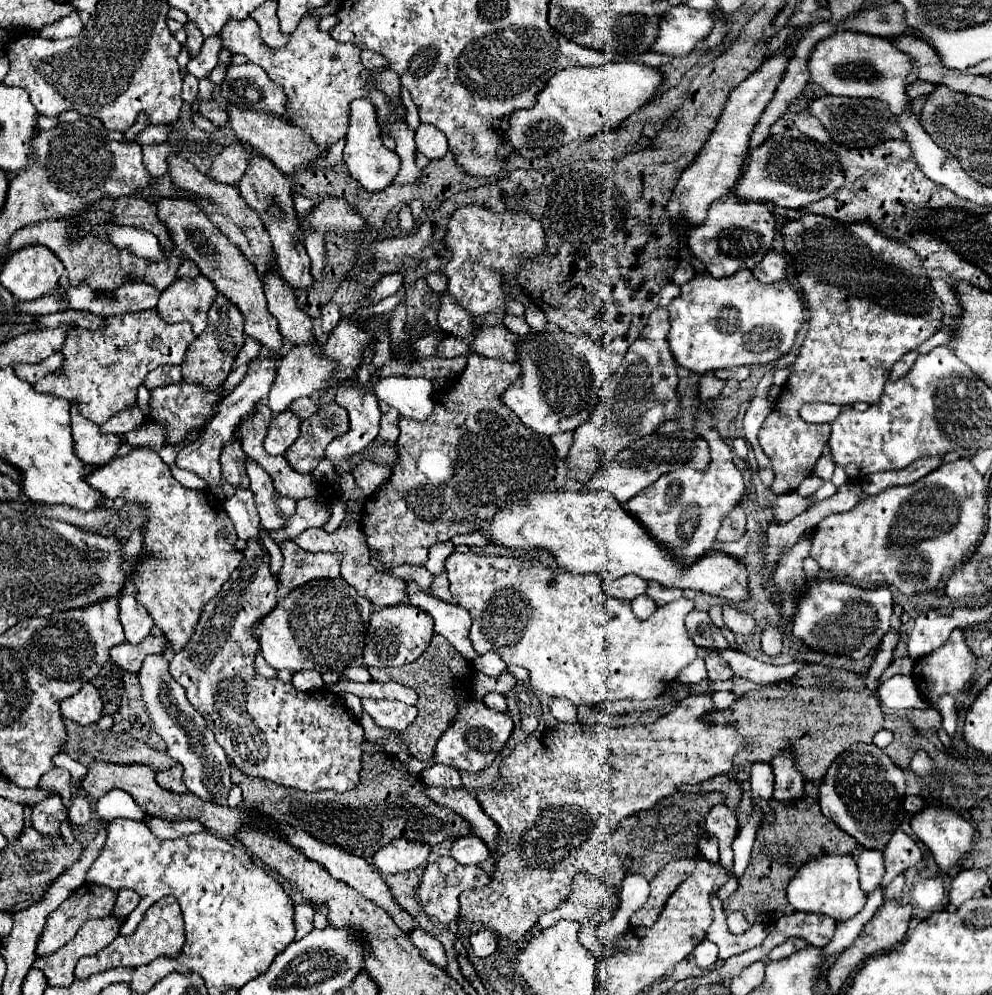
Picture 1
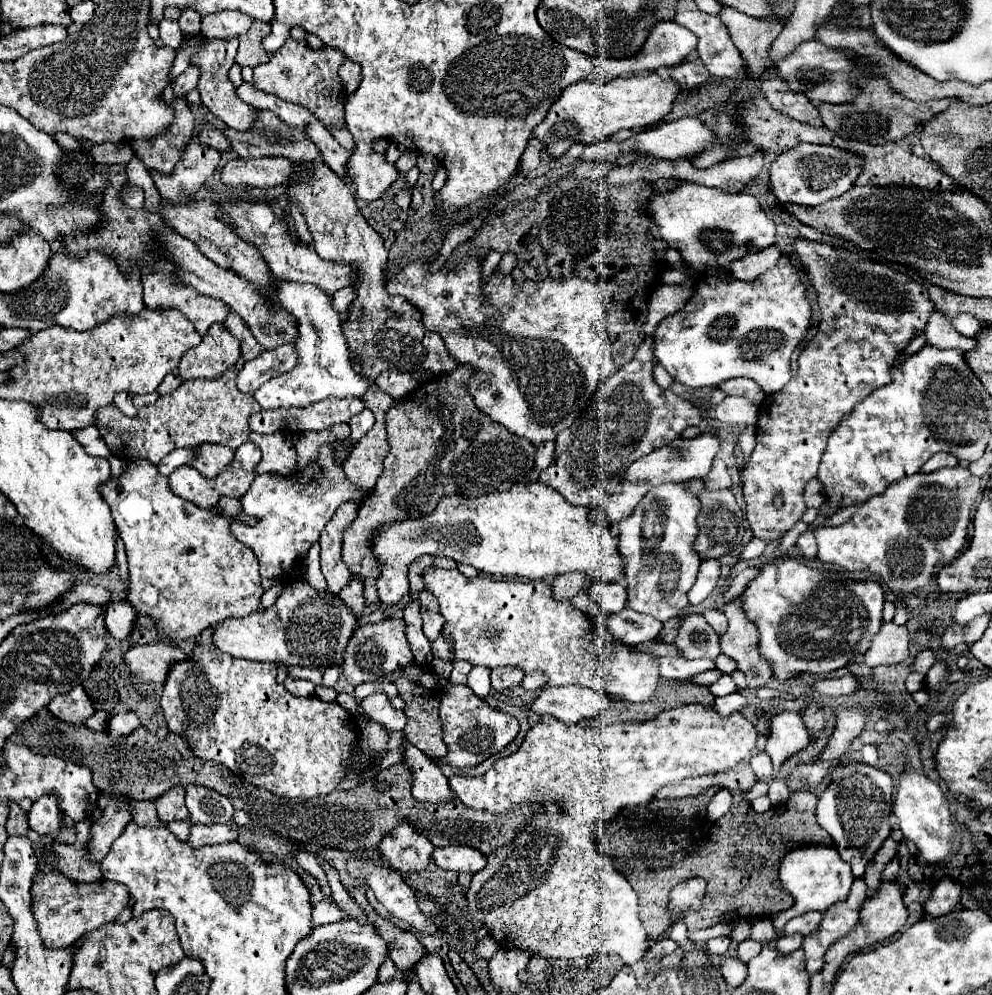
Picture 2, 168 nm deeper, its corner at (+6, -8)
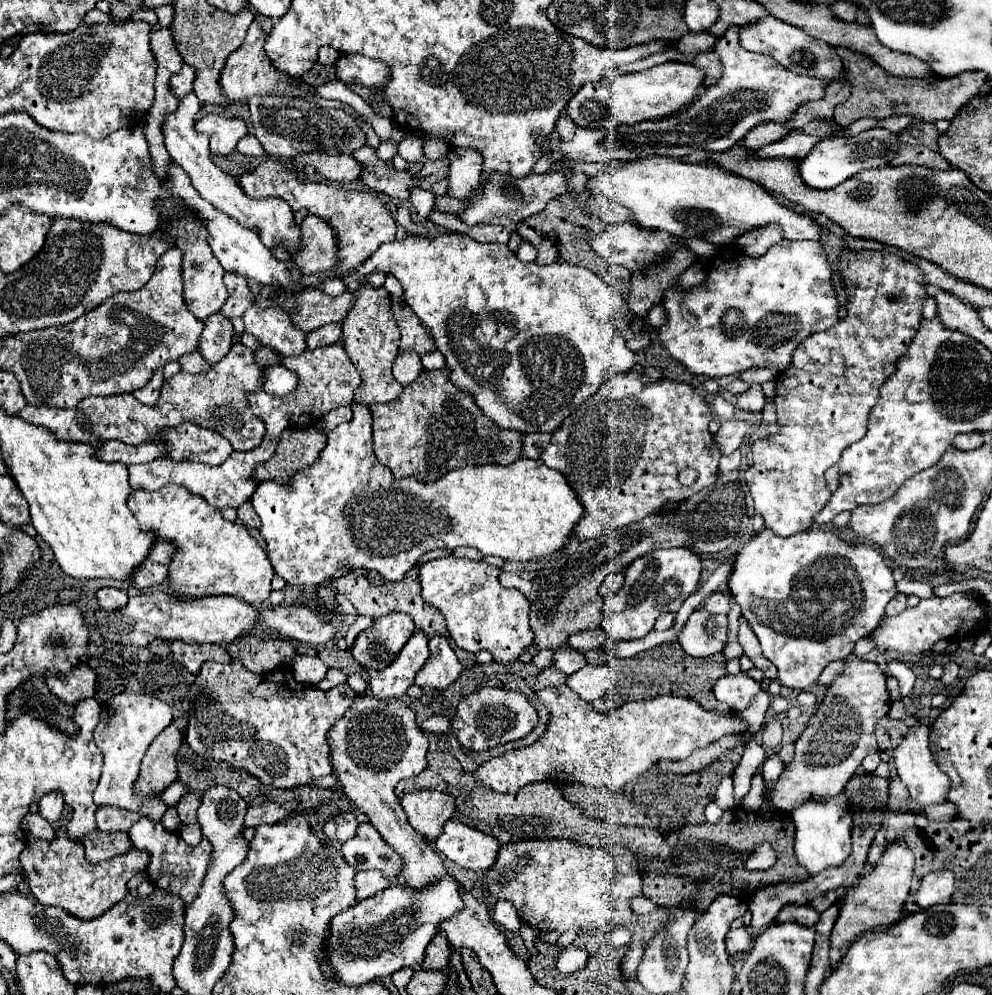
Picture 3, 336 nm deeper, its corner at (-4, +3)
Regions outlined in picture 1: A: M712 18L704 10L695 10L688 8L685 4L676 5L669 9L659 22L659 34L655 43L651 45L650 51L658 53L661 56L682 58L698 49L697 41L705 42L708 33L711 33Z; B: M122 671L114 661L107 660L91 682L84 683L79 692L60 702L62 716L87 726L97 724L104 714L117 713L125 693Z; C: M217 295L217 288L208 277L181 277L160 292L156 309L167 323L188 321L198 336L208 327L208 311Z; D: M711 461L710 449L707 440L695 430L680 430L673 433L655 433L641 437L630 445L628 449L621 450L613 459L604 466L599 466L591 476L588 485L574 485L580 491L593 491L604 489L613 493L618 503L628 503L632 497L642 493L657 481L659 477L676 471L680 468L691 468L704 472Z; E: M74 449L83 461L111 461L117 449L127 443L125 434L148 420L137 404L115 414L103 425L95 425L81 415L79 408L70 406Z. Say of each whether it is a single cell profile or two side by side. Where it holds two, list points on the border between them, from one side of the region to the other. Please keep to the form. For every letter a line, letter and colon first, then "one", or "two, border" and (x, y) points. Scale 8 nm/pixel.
A: one
B: two, border (91, 682), (100, 695), (104, 713)
C: one
D: one
E: two, border (100, 426), (103, 432), (123, 436)

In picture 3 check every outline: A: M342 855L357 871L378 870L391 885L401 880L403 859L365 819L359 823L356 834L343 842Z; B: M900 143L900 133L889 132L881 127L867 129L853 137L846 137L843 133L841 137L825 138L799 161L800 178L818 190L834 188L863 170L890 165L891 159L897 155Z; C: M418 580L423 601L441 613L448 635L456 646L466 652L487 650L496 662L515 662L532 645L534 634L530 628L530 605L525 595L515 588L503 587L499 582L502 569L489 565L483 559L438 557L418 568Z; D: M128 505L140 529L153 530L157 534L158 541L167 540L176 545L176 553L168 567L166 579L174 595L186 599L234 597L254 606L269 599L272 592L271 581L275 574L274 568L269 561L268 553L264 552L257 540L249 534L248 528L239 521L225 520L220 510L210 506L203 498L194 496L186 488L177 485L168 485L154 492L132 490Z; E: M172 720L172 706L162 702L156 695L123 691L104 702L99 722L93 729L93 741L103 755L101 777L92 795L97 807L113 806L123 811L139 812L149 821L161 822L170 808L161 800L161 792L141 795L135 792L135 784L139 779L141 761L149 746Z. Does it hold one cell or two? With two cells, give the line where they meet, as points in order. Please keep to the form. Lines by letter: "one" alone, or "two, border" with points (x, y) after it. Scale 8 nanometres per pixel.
A: one
B: one
C: one
D: one
E: one

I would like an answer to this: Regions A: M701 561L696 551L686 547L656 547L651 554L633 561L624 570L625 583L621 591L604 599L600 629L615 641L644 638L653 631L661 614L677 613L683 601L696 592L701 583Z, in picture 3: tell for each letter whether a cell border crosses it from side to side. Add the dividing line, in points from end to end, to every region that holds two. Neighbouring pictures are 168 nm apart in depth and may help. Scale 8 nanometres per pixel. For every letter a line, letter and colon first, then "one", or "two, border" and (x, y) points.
A: one

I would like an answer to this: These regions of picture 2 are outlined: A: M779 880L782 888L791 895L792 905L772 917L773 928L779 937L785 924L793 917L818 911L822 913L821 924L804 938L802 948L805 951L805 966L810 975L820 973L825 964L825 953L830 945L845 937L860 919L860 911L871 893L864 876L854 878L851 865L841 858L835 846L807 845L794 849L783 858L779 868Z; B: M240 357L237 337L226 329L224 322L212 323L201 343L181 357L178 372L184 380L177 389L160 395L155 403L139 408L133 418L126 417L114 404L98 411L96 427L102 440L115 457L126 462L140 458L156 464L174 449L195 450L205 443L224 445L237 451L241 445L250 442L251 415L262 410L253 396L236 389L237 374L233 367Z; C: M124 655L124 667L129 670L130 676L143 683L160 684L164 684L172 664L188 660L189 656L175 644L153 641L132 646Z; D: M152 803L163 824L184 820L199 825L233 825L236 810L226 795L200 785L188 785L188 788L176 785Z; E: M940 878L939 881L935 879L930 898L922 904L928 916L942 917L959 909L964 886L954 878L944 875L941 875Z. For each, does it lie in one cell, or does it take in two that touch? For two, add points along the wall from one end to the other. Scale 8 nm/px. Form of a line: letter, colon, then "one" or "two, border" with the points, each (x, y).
A: two, border (854, 878), (848, 896), (844, 900), (832, 904), (822, 914)
B: two, border (232, 368), (230, 367), (216, 378), (191, 378), (184, 380)
C: one
D: two, border (185, 788), (183, 800), (189, 814), (189, 820)
E: one

